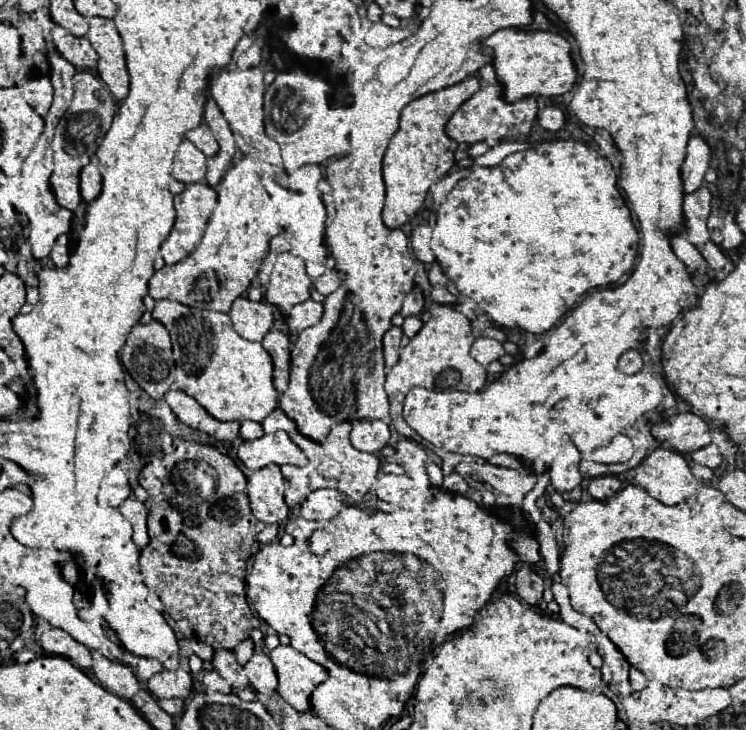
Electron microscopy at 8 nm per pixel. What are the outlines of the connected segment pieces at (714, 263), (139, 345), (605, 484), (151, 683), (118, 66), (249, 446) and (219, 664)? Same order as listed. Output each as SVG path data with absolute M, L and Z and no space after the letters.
M712 241L704 243L704 245L700 247L700 253L702 253L702 257L706 259L708 267L714 269L714 271L726 271L726 269L730 267L730 261L728 261L728 257L724 255L724 251L722 251L718 245L714 245Z
M150 321L148 325L134 325L126 345L122 347L122 367L124 371L138 383L142 391L150 399L160 399L174 385L174 359L170 349L170 335L166 327L158 321Z
M602 475L602 477L590 479L590 485L588 485L588 493L592 495L592 499L598 499L598 501L614 497L618 489L620 489L620 481L614 475Z
M160 669L156 675L146 679L148 689L158 697L158 699L168 699L168 697L184 697L190 689L190 675L186 669Z
M104 17L90 19L90 31L86 33L90 47L98 55L98 77L116 99L124 99L128 93L128 77L124 69L124 51L112 23Z
M284 431L272 435L262 435L254 441L242 441L238 447L238 459L250 471L262 469L270 463L274 465L306 465L304 453L288 439Z
M216 649L214 651L214 669L234 687L234 689L242 689L248 687L248 679L246 673L242 669L242 665L236 661L232 651L226 649Z

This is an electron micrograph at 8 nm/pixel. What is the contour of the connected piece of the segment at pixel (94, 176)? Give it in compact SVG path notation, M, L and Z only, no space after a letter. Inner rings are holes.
M88 163L86 169L82 169L82 173L78 175L78 191L80 191L82 201L86 201L86 203L92 201L98 195L98 189L100 189L98 167Z

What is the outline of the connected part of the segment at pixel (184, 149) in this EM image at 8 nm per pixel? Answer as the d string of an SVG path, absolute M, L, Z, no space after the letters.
M182 141L180 149L176 153L174 167L172 167L174 179L190 185L190 183L204 181L206 173L208 173L206 155L202 151L198 151L190 141Z

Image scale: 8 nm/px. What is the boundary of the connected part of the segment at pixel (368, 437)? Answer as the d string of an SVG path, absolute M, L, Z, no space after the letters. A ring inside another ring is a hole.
M374 419L374 421L354 421L350 441L358 451L366 453L378 453L384 449L390 441L392 429L390 423L384 419Z

